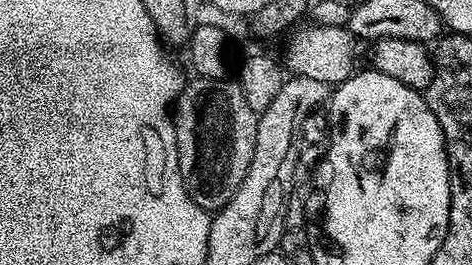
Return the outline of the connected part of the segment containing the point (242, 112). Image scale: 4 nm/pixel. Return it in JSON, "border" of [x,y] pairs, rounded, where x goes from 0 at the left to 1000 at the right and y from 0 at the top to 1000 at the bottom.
{"border":[[[417,291],[375,355],[375,611],[383,634],[383,687],[422,781],[445,796],[470,789],[489,736],[498,736],[506,691],[515,691],[540,570],[547,438],[523,404],[511,325],[494,298],[449,306]]]}

